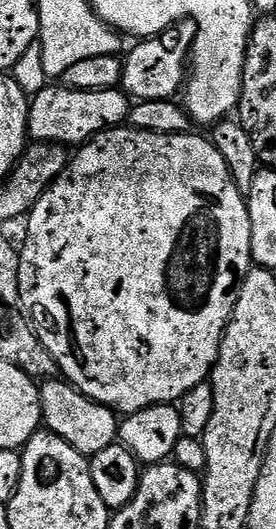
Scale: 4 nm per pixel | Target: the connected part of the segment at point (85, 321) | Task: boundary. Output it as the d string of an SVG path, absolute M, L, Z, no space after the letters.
M130 126L108 128L78 149L67 161L67 168L53 186L33 206L26 217L27 237L19 254L19 298L39 331L39 341L55 359L56 369L67 383L84 392L91 400L112 408L117 414L130 414L158 404L175 404L199 383L210 377L219 360L223 331L231 320L233 306L241 294L241 286L251 272L251 223L244 193L235 185L225 158L210 139L196 134L170 136L137 130Z

